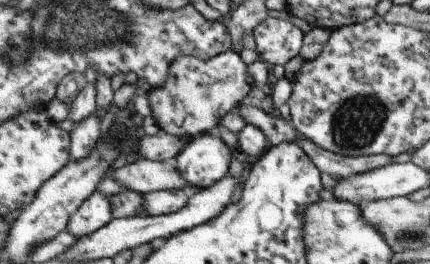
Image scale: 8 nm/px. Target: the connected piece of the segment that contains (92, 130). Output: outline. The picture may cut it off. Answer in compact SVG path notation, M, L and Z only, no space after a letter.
M102 112L91 114L89 118L76 123L75 129L71 130L71 158L72 160L85 160L97 146L101 128L99 128Z

